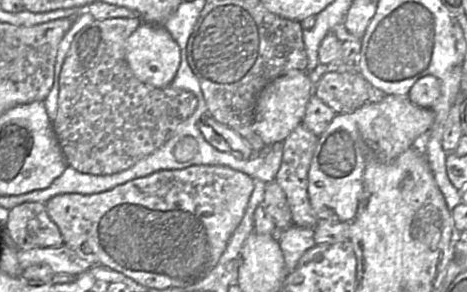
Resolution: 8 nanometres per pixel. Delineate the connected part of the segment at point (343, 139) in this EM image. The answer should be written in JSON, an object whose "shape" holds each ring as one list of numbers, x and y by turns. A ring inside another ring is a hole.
{"shape":[[386,95,379,102,367,102,349,114,336,114,325,131,319,136,308,172,308,194,310,204,319,221,350,223,356,216,363,190,363,174,369,159,391,162,406,150,416,147,433,126,435,114,430,108,415,106,408,96],[392,146,392,158,383,159,375,150,388,150]]}

